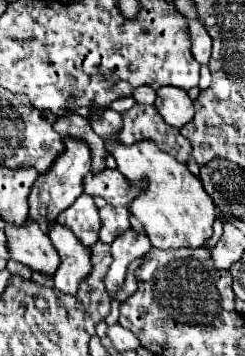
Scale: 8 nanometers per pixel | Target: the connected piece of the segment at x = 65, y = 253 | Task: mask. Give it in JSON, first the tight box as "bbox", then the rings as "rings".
{"bbox":[50,223,92,295],"rings":[[[58,223],[50,229],[52,245],[56,247],[62,263],[54,275],[54,287],[62,293],[76,295],[80,281],[84,281],[92,273],[90,263],[90,249],[86,249],[68,227],[62,227]]]}

